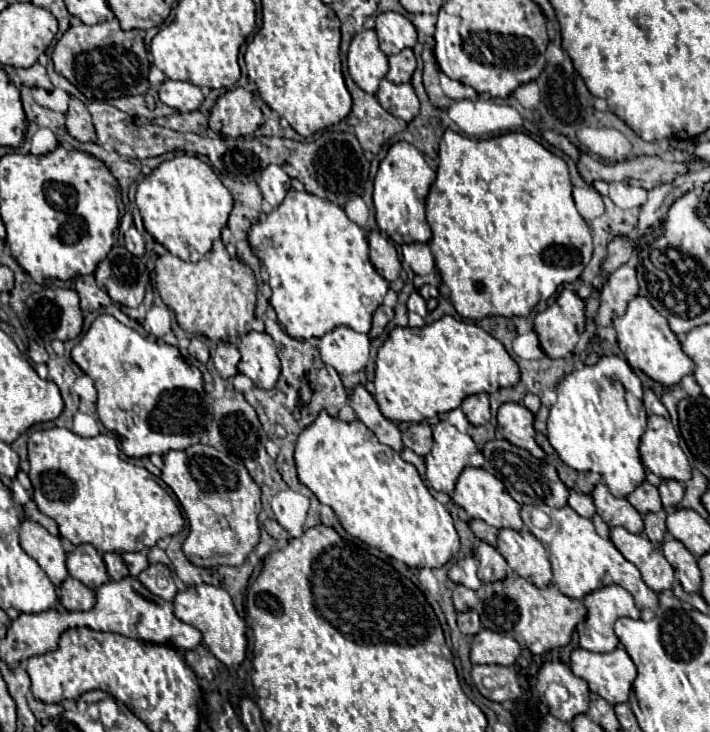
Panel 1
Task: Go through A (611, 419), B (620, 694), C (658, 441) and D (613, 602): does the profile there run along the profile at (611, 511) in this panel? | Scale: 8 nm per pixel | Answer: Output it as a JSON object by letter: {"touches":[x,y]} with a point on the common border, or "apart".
{"A":{"touches":[611,492]},"B":"apart","C":"apart","D":"apart"}

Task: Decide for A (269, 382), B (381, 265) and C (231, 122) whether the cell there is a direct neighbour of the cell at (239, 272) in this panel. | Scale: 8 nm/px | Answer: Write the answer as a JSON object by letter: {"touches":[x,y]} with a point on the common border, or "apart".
{"A":{"touches":[243,336]},"B":"apart","C":"apart"}

